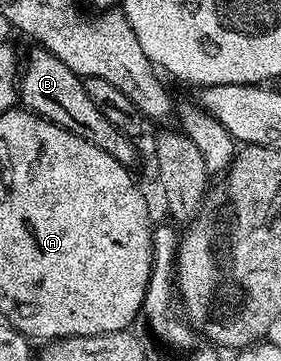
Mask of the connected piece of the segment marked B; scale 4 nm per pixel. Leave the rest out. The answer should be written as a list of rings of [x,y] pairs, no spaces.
[[[34,47],[34,52],[30,54],[29,61],[24,61],[19,72],[19,100],[22,105],[28,106],[44,120],[55,122],[71,134],[79,134],[87,142],[99,146],[111,158],[115,158],[119,163],[129,166],[137,156],[137,148],[132,139],[121,133],[114,124],[107,122],[103,114],[99,114],[99,106],[87,98],[87,90],[82,77],[75,75],[55,54],[51,54],[46,48]]]

